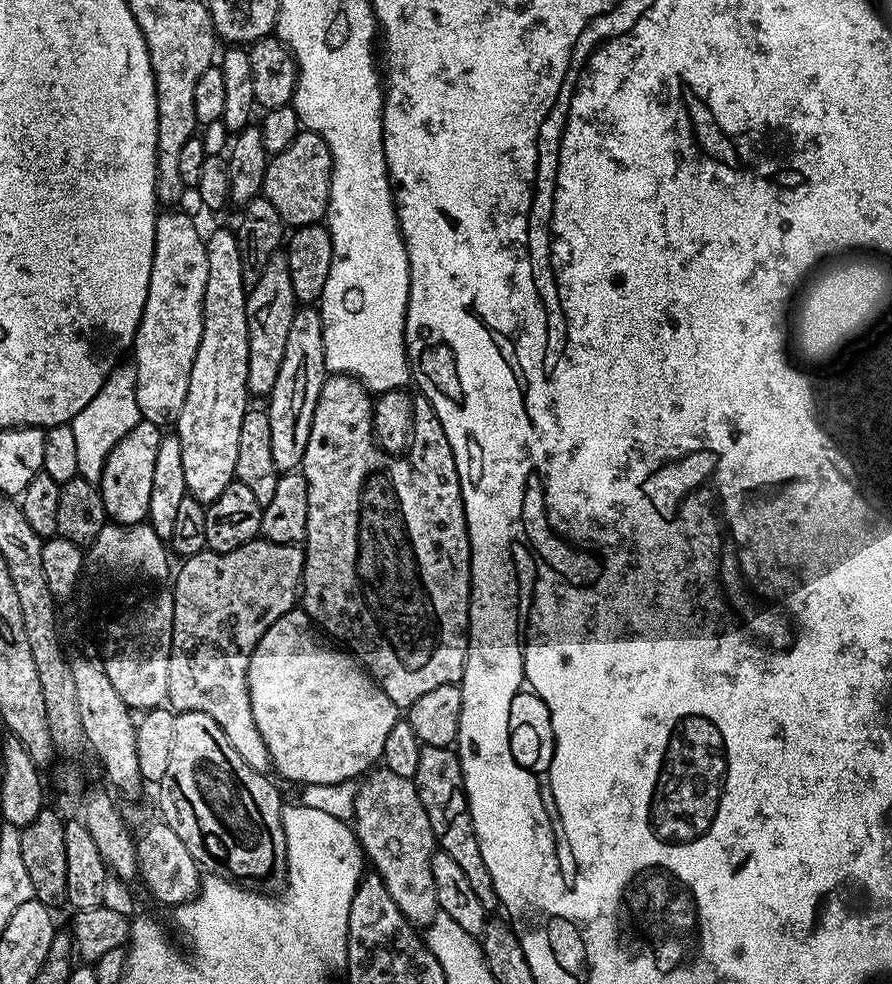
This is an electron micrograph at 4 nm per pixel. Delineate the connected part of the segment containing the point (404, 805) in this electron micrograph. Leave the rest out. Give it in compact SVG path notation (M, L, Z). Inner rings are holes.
M383 766L373 767L359 781L351 819L354 821L356 840L360 843L367 863L376 867L373 868L375 875L380 876L386 890L390 890L390 898L394 898L398 910L402 910L404 917L414 926L431 924L438 914L432 873L432 854L437 843L430 830L430 818L426 818L422 798L418 798L415 779L402 778L402 774L394 774L394 770Z

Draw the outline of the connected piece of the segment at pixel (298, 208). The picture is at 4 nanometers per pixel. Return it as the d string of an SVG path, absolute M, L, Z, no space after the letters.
M301 130L298 138L294 138L294 142L290 146L286 146L286 150L282 150L282 154L269 159L262 195L268 199L270 206L274 206L274 210L278 210L278 214L284 220L285 225L298 229L307 224L321 223L327 217L331 181L332 155L326 146L326 142L318 134Z

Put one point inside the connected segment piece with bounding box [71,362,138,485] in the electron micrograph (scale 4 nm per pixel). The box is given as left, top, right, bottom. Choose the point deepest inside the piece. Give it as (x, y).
(111, 414)

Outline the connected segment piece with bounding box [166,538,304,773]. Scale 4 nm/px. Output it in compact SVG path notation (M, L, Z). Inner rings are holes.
M257 538L229 552L205 550L183 561L176 585L170 588L174 598L174 626L170 646L167 703L176 712L206 714L222 726L222 734L230 746L238 750L242 762L250 770L267 773L272 759L258 734L248 694L248 667L254 654L254 646L282 618L282 614L293 611L298 604L298 593L304 579L304 549L298 544L279 544Z

